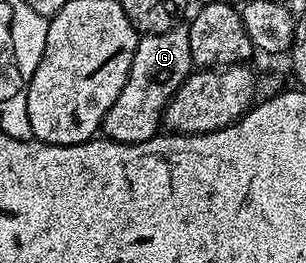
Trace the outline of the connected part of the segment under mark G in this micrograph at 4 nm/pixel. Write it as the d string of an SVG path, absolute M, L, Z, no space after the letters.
M175 25L170 31L143 34L136 42L134 63L126 79L126 87L114 99L110 111L106 111L102 133L109 141L142 143L161 132L164 119L164 108L170 99L182 87L182 83L194 72L190 55L190 35L188 25Z

